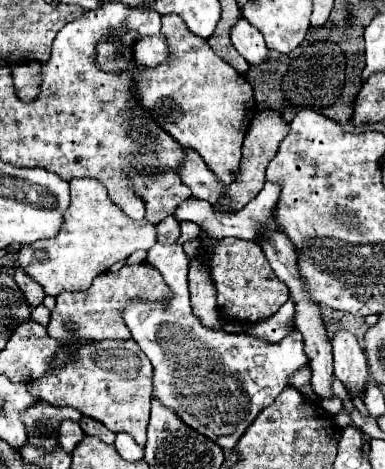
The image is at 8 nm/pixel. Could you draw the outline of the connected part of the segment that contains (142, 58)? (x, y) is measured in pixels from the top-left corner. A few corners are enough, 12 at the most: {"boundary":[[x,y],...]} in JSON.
{"boundary":[[165,36],[135,42],[135,60],[157,66],[169,60]]}

